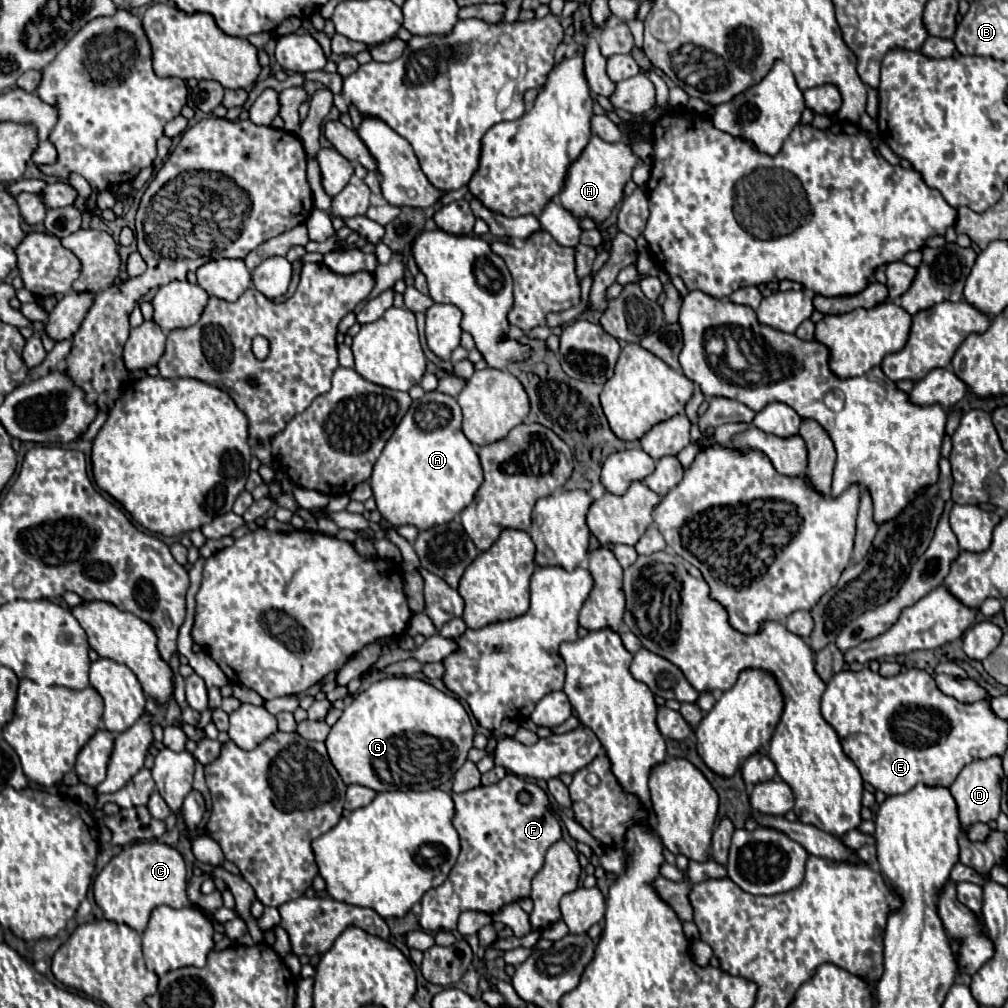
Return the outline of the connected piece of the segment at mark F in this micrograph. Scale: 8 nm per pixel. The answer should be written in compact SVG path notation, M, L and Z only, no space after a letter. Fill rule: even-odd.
M506 774L496 784L476 786L462 794L452 792L452 800L456 808L452 824L460 834L462 850L448 878L422 896L420 926L426 932L456 930L462 910L496 914L506 904L528 898L530 880L544 866L546 850L562 838L546 792L516 774ZM522 790L532 796L528 804L518 800Z

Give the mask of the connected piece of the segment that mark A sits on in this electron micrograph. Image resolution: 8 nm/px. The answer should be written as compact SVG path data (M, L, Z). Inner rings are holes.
M426 392L420 400L412 402L370 476L378 512L386 522L394 526L412 524L418 530L428 530L450 522L472 504L484 476L478 454L464 436L460 422L460 406L452 396Z

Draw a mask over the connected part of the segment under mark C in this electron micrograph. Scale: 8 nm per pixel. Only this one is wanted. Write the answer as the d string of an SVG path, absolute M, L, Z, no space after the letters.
M136 842L126 846L118 856L114 856L108 866L96 876L94 880L94 898L96 904L102 908L104 918L118 922L118 924L126 924L130 928L134 928L138 934L142 934L146 930L150 912L156 906L170 906L170 908L184 908L190 904L188 894L186 894L186 866L182 856L178 854L176 848L170 848L166 844L160 842Z

